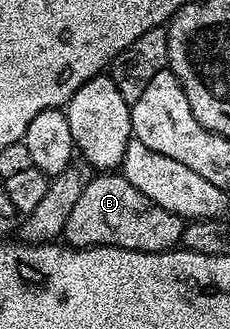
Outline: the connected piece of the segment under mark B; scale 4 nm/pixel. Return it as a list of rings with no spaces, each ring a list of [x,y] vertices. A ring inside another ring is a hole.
[[[96,174],[65,222],[62,239],[72,248],[110,246],[138,252],[170,252],[183,239],[185,220],[150,201],[121,174]]]

